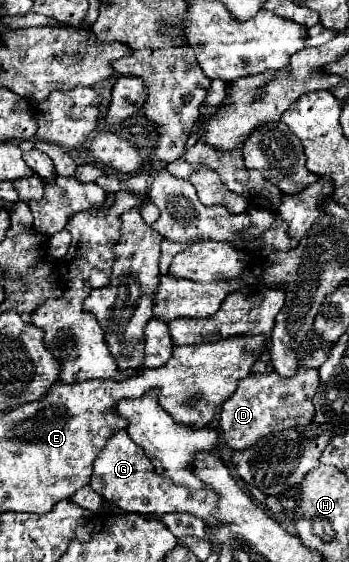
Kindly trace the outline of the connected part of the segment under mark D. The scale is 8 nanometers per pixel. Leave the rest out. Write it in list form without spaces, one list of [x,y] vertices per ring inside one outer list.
[[[298,369],[294,377],[280,377],[276,371],[270,371],[270,373],[252,373],[248,377],[244,377],[238,383],[234,395],[230,399],[226,399],[224,405],[222,405],[222,413],[220,413],[220,429],[222,429],[220,437],[222,437],[222,441],[228,447],[232,447],[232,449],[242,451],[248,445],[256,443],[258,437],[264,437],[264,435],[268,435],[272,431],[290,429],[290,427],[300,429],[302,425],[308,425],[314,419],[312,397],[316,395],[318,385],[320,385],[320,377],[318,377],[316,369]]]

